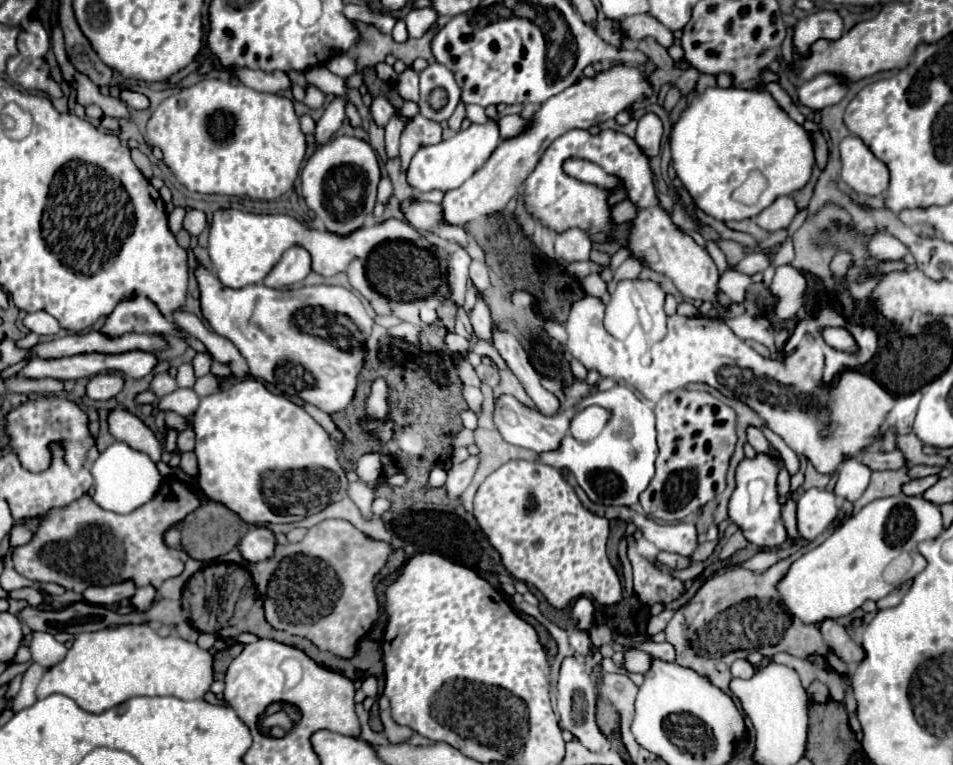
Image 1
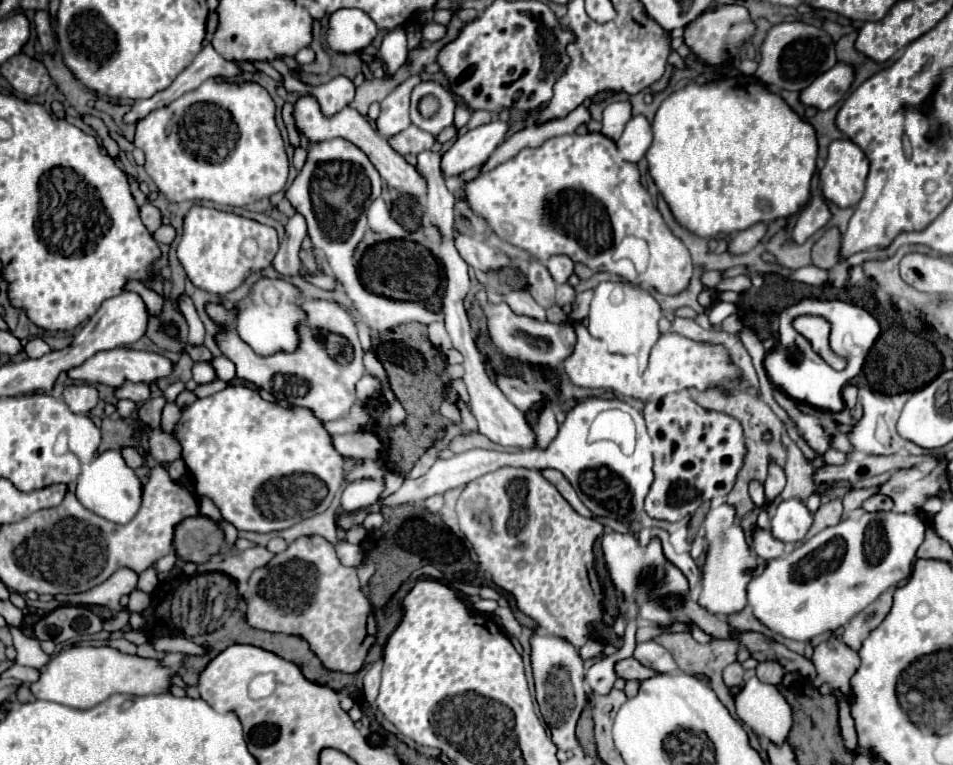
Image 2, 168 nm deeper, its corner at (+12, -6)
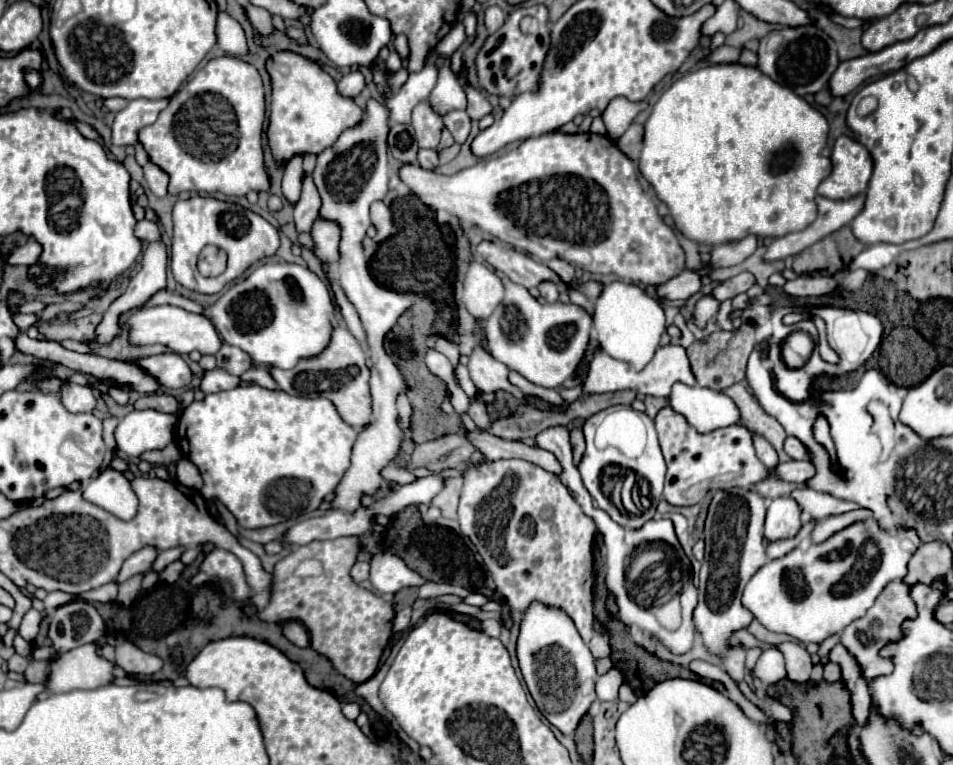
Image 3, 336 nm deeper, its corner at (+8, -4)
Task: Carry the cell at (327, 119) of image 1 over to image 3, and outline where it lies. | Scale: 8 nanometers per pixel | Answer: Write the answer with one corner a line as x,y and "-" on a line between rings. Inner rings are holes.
349,72
349,74
345,74
339,82
337,82
337,92
341,94
341,96
345,96
345,98
355,98
361,90
363,90
363,86
365,86
365,80
363,80
363,76
361,76
361,72

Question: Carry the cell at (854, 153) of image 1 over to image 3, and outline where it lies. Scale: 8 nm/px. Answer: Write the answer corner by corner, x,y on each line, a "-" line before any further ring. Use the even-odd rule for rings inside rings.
837,138
831,152
831,174
819,184
819,194
831,200
847,200
865,194
873,172
873,160
867,148
853,138

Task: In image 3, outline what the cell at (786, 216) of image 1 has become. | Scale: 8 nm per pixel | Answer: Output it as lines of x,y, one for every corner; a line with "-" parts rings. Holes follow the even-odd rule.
745,236
739,242
727,242
719,244
711,250
711,262
715,268
723,266
735,266
741,264
745,258
749,258
757,248
757,236

